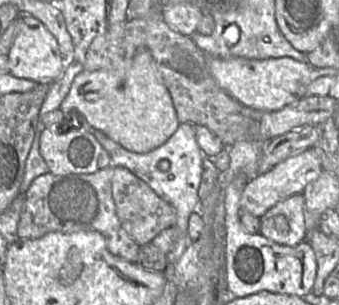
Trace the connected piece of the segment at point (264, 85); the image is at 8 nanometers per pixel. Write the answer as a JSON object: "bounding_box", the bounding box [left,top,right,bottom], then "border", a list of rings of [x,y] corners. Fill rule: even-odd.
{"bounding_box":[210,57,313,111],"border":[[[243,57],[210,58],[210,72],[218,86],[243,105],[259,111],[277,111],[306,97],[313,67],[290,57],[247,59]]]}

